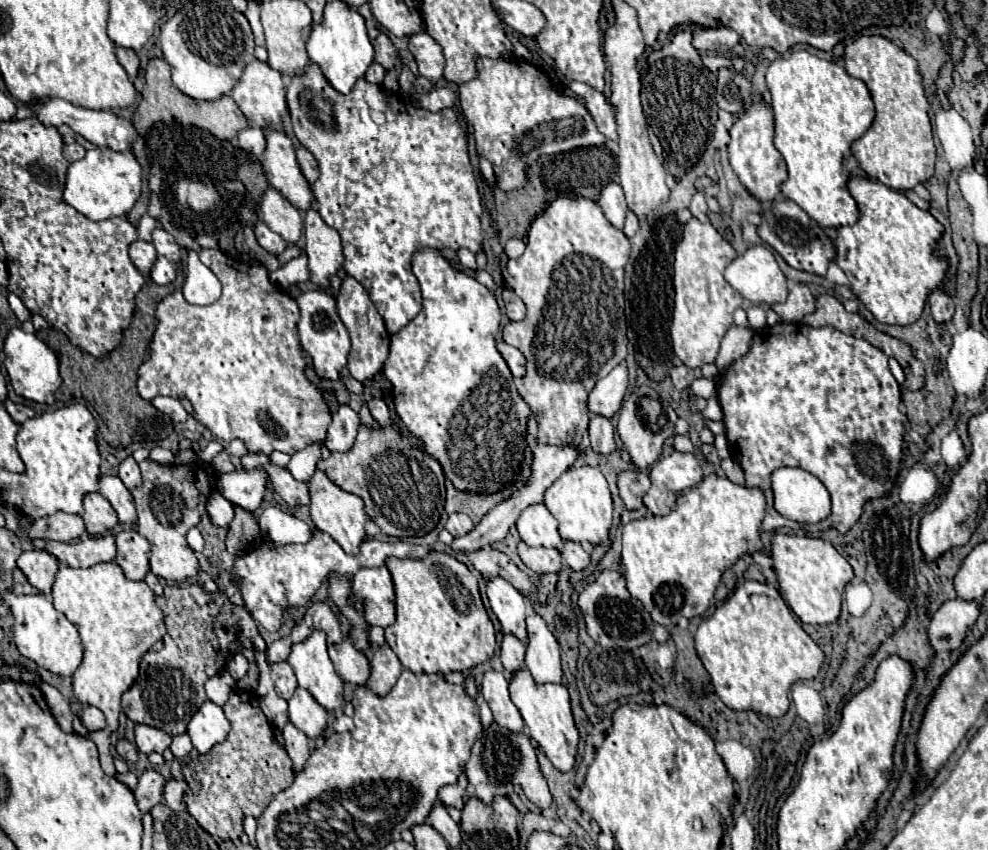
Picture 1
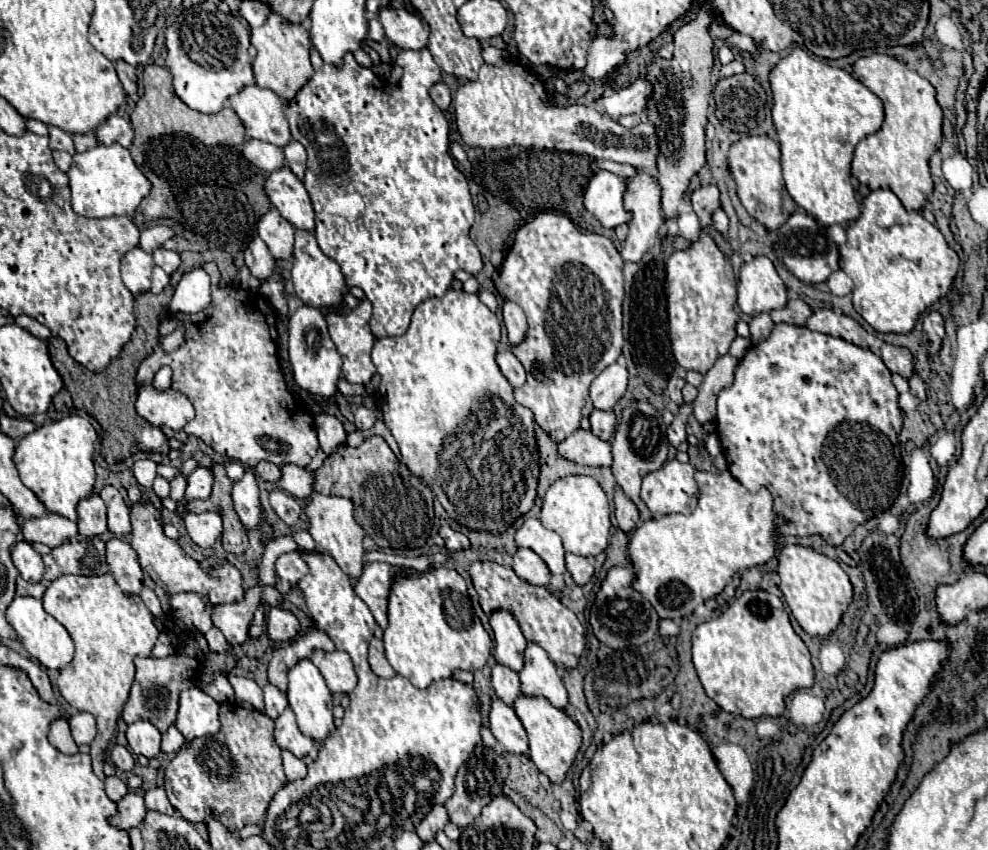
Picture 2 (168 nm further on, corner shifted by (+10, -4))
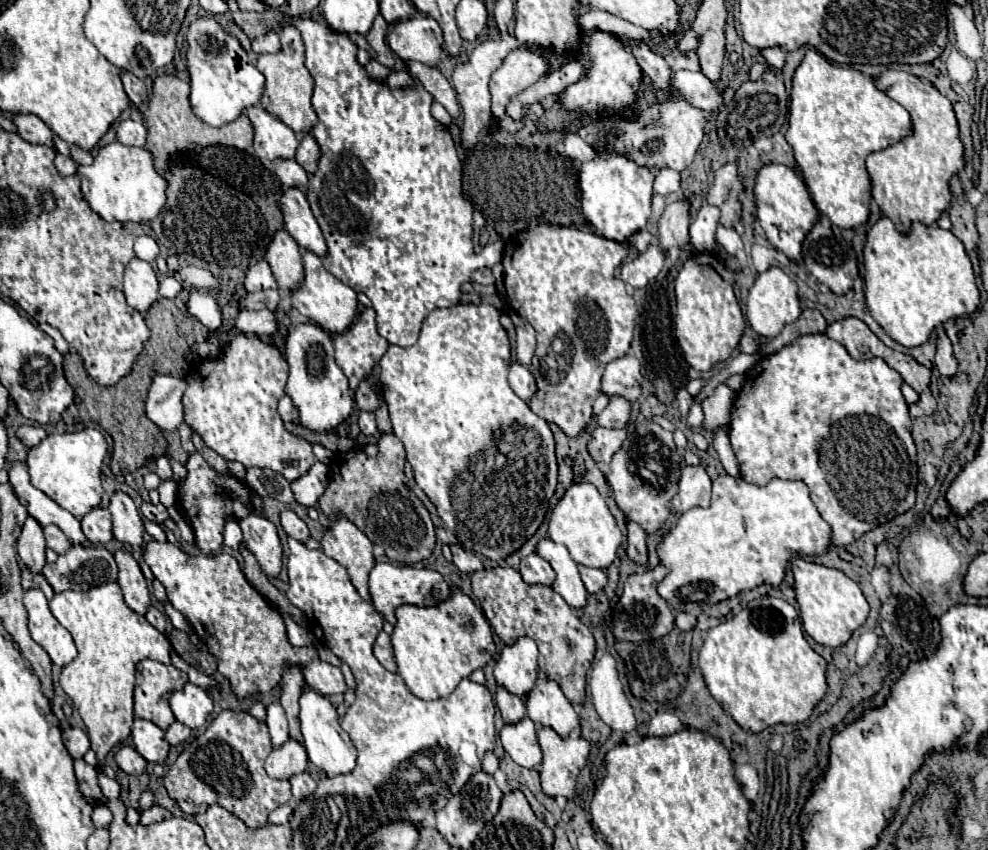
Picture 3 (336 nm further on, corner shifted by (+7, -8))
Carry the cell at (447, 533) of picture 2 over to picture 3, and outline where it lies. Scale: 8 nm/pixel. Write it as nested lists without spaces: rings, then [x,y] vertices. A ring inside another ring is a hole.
[[[450,545],[450,549],[452,549],[452,555],[454,555],[454,565],[460,571],[472,573],[472,571],[480,571],[482,569],[482,561],[474,553],[462,549],[460,545]]]

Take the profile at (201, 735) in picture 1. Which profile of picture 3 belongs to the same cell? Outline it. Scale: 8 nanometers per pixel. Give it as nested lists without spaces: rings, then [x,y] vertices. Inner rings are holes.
[[[186,683],[184,689],[176,691],[170,697],[170,707],[174,711],[174,717],[190,729],[206,725],[208,715],[214,711],[212,697],[192,683]]]

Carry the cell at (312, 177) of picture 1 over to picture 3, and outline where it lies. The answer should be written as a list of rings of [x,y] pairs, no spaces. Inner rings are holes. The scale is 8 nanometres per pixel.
[[[306,135],[306,137],[300,141],[300,147],[298,147],[294,159],[304,167],[304,171],[306,171],[308,175],[312,175],[312,173],[316,171],[318,157],[320,157],[320,147],[318,147],[318,143],[316,143],[310,135]]]

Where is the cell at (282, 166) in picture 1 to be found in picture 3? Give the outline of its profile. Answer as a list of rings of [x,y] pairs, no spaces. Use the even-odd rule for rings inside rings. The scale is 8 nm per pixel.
[[[288,187],[282,193],[278,207],[284,215],[286,231],[298,241],[298,245],[314,251],[316,255],[326,255],[324,235],[322,235],[312,211],[310,211],[310,205],[308,205],[302,189]]]

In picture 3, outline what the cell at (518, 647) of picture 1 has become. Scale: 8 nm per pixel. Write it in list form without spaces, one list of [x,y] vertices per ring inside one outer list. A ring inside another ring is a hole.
[[[498,685],[498,691],[496,691],[496,705],[502,713],[504,723],[516,723],[526,715],[524,699],[518,695],[510,695],[510,691],[506,691],[506,687],[502,685]]]

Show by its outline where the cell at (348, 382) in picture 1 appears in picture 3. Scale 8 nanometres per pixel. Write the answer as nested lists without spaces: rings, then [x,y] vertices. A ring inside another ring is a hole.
[[[364,379],[358,389],[354,391],[354,399],[356,399],[356,405],[362,409],[362,411],[376,411],[380,407],[380,399],[378,395],[370,389],[368,381]]]

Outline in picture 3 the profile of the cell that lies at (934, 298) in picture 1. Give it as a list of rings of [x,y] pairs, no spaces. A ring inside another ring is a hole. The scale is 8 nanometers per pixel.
[[[940,329],[936,333],[936,359],[934,359],[934,363],[936,363],[938,371],[946,377],[952,377],[956,373],[956,367],[958,367],[956,357],[952,353],[952,343],[950,343],[948,335]]]

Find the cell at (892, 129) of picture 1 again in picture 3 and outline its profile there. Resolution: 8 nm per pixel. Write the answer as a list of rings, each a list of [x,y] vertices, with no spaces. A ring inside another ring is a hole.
[[[894,69],[882,71],[878,77],[874,77],[874,83],[890,99],[894,99],[896,103],[906,107],[906,111],[912,117],[912,133],[908,137],[900,139],[896,145],[890,145],[890,147],[886,147],[882,151],[874,151],[874,153],[870,153],[866,157],[866,169],[868,169],[868,175],[870,175],[870,193],[872,193],[874,201],[878,203],[880,211],[896,225],[896,229],[900,233],[908,233],[912,221],[932,225],[932,223],[938,221],[942,211],[948,207],[948,203],[952,199],[948,181],[964,165],[962,163],[964,147],[962,147],[962,143],[958,139],[958,123],[956,123],[956,117],[954,117],[952,103],[934,85],[924,83],[920,77],[916,77],[912,73],[894,71]]]

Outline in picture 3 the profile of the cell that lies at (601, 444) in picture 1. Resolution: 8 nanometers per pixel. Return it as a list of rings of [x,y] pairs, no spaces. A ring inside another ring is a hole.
[[[612,397],[608,407],[598,415],[598,425],[622,429],[628,425],[628,419],[630,419],[630,403],[624,397]]]

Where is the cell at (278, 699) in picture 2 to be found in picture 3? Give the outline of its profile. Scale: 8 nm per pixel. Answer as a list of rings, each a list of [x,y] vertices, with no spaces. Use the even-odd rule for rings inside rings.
[[[270,703],[266,705],[268,717],[266,717],[266,725],[270,729],[270,737],[272,737],[272,745],[280,747],[282,743],[286,743],[288,739],[288,721],[286,721],[286,713],[282,709],[280,703]]]

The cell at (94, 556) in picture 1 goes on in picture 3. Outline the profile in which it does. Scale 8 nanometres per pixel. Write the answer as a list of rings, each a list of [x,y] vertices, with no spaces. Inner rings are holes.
[[[72,545],[68,553],[58,555],[54,563],[48,563],[42,573],[54,593],[66,589],[88,591],[92,587],[116,581],[118,567],[114,563],[114,555],[104,545]]]

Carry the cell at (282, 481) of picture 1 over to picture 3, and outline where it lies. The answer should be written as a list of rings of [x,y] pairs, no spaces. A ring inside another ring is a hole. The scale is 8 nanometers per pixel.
[[[284,509],[284,511],[280,513],[280,523],[282,523],[284,531],[286,531],[290,537],[294,537],[294,539],[298,539],[298,541],[302,541],[302,543],[310,537],[306,523],[304,523],[292,509]]]

